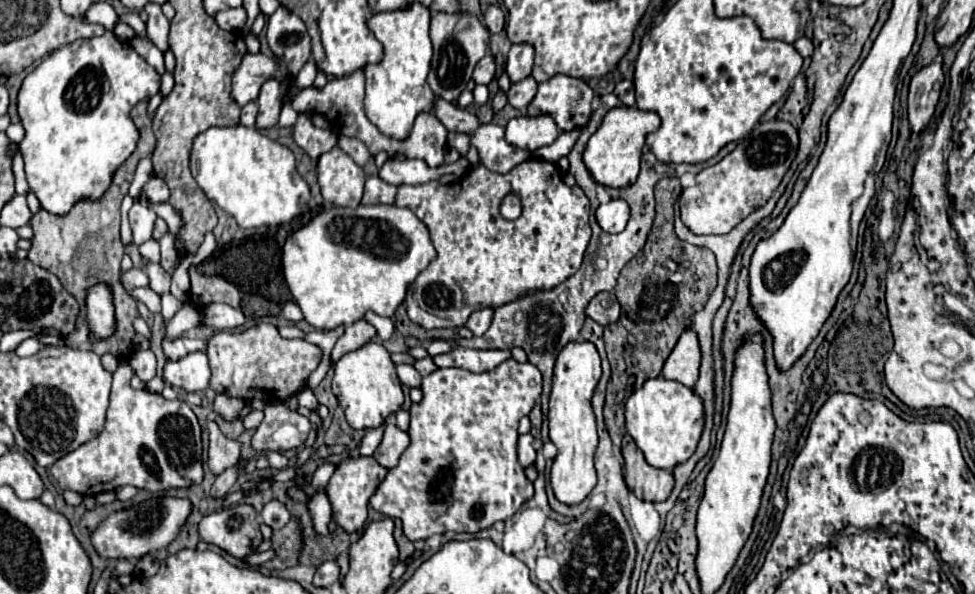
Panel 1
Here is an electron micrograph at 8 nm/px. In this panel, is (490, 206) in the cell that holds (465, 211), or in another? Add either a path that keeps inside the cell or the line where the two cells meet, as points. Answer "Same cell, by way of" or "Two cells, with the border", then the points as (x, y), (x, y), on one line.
Same cell, by way of (469, 209)

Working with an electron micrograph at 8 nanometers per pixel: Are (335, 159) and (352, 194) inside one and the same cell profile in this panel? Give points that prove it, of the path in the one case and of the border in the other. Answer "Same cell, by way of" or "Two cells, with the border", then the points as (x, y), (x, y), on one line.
Same cell, by way of (346, 170)

